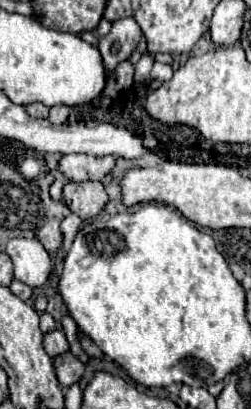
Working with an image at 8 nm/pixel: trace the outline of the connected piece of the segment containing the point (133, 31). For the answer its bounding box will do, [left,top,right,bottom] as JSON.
[99,17,141,73]

